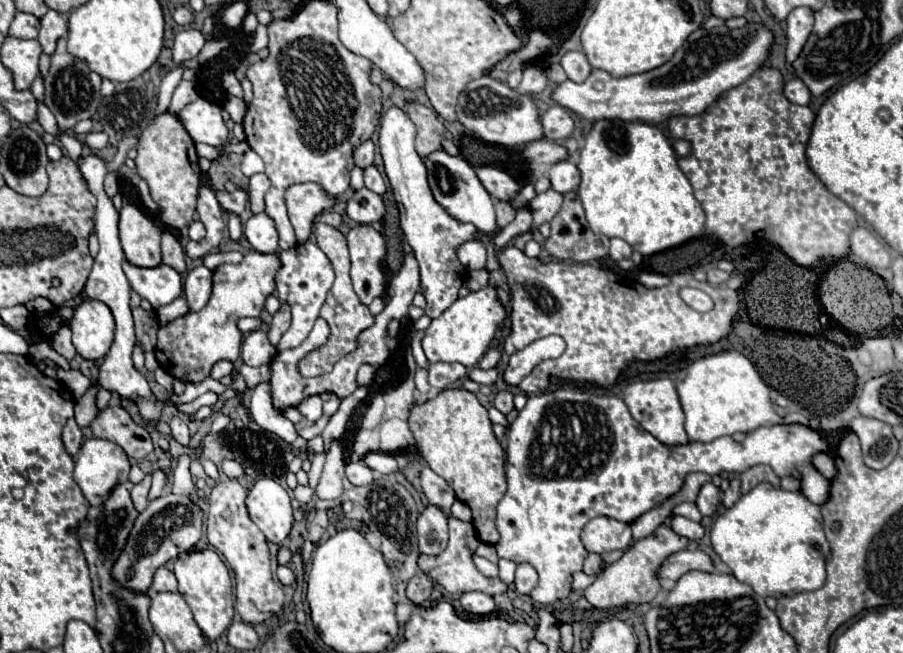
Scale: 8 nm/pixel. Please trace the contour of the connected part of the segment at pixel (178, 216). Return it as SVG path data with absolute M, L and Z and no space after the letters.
M168 111L154 117L142 131L136 151L136 173L148 181L150 197L158 203L158 219L172 229L182 229L190 225L192 215L196 211L201 170L194 141L182 127L180 119Z

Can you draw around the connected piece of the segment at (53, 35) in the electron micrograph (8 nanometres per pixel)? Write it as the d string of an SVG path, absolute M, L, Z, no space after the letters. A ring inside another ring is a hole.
M48 9L48 13L40 19L40 23L42 23L42 29L38 35L38 43L42 45L44 53L52 55L56 49L56 41L60 37L68 35L68 23L60 13L56 13L52 9Z

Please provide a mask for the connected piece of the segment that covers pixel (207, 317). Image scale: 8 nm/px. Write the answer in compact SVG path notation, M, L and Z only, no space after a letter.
M250 251L238 265L220 265L214 271L214 289L208 305L202 311L186 313L158 331L156 359L166 373L180 381L198 383L210 375L214 363L226 359L236 361L240 357L242 331L238 329L238 319L258 317L264 309L264 301L274 291L274 275L280 269L280 259L276 253Z

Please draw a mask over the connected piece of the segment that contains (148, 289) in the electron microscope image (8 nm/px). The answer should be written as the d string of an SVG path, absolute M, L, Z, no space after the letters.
M124 261L124 273L130 281L130 287L142 299L148 299L154 309L168 305L182 295L182 277L168 265L160 265L156 269L140 269Z

